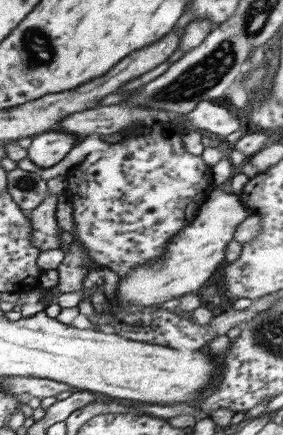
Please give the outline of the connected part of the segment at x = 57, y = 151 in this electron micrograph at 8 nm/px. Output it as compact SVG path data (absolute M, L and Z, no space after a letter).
M59 130L45 131L31 138L27 158L41 169L57 164L81 138Z

